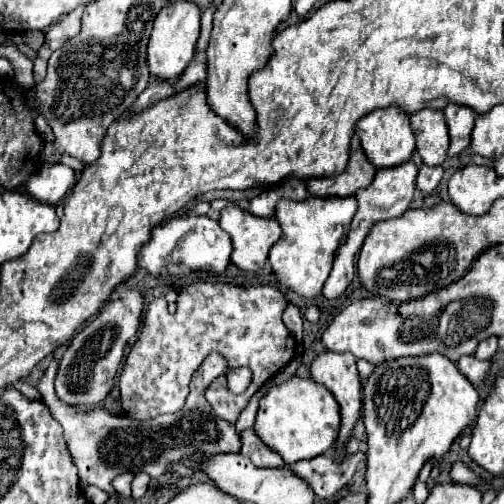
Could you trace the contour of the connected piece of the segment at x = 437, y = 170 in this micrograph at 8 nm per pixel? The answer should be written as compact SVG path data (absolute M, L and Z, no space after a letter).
M423 164L419 168L419 174L417 174L417 188L427 192L427 194L431 194L437 188L441 176L443 176L443 168L441 166L425 166Z

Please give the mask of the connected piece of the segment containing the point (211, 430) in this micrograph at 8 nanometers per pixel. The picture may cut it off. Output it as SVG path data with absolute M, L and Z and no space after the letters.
M213 354L209 356L209 360L205 360L205 364L193 374L193 380L191 380L191 394L187 396L187 404L185 408L181 408L177 414L163 414L163 416L157 416L153 420L129 420L129 418L121 418L121 416L115 416L115 414L109 414L107 410L103 408L95 408L87 414L79 414L73 406L67 406L67 404L61 404L61 400L57 400L55 396L55 390L53 390L53 380L55 380L55 372L57 372L57 366L59 362L53 362L49 364L43 380L39 382L37 390L41 392L45 404L49 406L51 410L51 416L63 426L63 438L67 442L67 448L71 452L71 458L73 458L73 464L79 468L79 482L81 484L93 484L109 494L115 494L113 486L111 486L111 480L121 474L121 472L145 472L153 478L159 478L167 472L167 468L173 464L173 462L185 462L189 460L195 452L203 452L203 454L215 454L215 452L239 452L241 450L241 440L239 436L235 434L235 428L231 422L225 422L217 416L211 414L211 408L209 404L205 402L205 388L209 386L209 382L213 378L217 378L223 370L225 370L225 360L221 360L221 356Z

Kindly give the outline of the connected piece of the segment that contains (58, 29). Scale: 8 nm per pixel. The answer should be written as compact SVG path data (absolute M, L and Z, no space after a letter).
M77 6L69 16L63 16L57 24L53 24L53 28L49 28L49 32L45 34L45 42L51 50L59 50L69 38L79 34L83 10L85 6Z

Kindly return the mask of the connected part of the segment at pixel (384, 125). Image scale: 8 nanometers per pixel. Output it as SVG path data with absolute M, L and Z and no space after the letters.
M399 108L375 110L373 114L363 116L357 122L355 132L357 132L359 140L361 140L361 148L363 148L365 156L367 156L367 160L377 170L401 166L401 164L409 162L413 152L415 152L415 136L413 136L413 130L409 128L409 116L405 112L401 112Z

